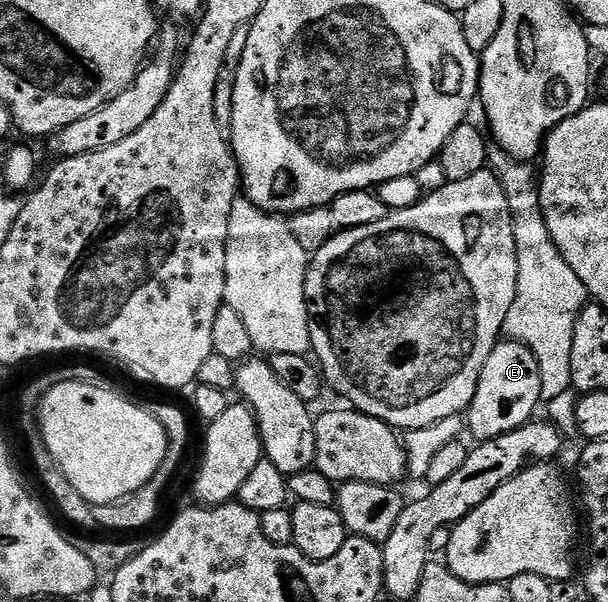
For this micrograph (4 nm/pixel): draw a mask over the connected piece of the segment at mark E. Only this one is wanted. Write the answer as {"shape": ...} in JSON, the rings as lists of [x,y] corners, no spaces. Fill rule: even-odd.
{"shape":[[[514,341],[496,343],[493,353],[481,369],[477,393],[465,412],[465,427],[475,441],[496,439],[532,422],[534,413],[541,406],[541,373],[537,357],[525,346]]]}

